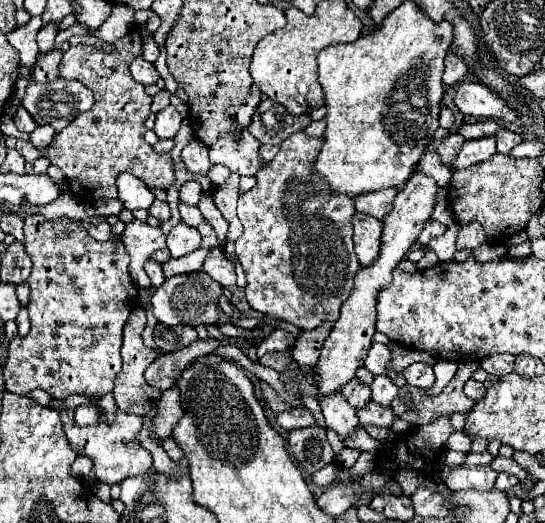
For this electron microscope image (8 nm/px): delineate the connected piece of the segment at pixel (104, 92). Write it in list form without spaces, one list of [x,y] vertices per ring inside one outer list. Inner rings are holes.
[[[146,23],[144,25],[136,25],[134,29],[130,29],[122,39],[112,43],[112,51],[102,51],[96,49],[94,45],[74,45],[70,47],[62,61],[60,61],[60,77],[62,79],[74,79],[74,81],[82,81],[84,85],[88,85],[88,89],[94,93],[96,103],[92,105],[90,111],[86,111],[84,115],[78,115],[68,127],[64,127],[56,139],[50,143],[50,147],[46,149],[36,149],[34,145],[22,141],[22,139],[14,139],[10,137],[10,141],[6,141],[8,149],[16,149],[26,165],[30,167],[38,157],[46,157],[50,159],[52,165],[60,167],[70,183],[70,189],[76,197],[80,197],[82,201],[100,201],[100,199],[116,199],[116,175],[118,173],[136,173],[140,175],[140,179],[148,185],[148,187],[160,187],[160,189],[168,189],[174,183],[174,171],[172,171],[172,159],[166,153],[156,153],[146,141],[144,141],[144,123],[150,115],[150,103],[152,97],[144,91],[144,85],[138,83],[132,75],[130,75],[130,63],[142,55],[144,51],[144,39],[148,37],[148,29]]]

